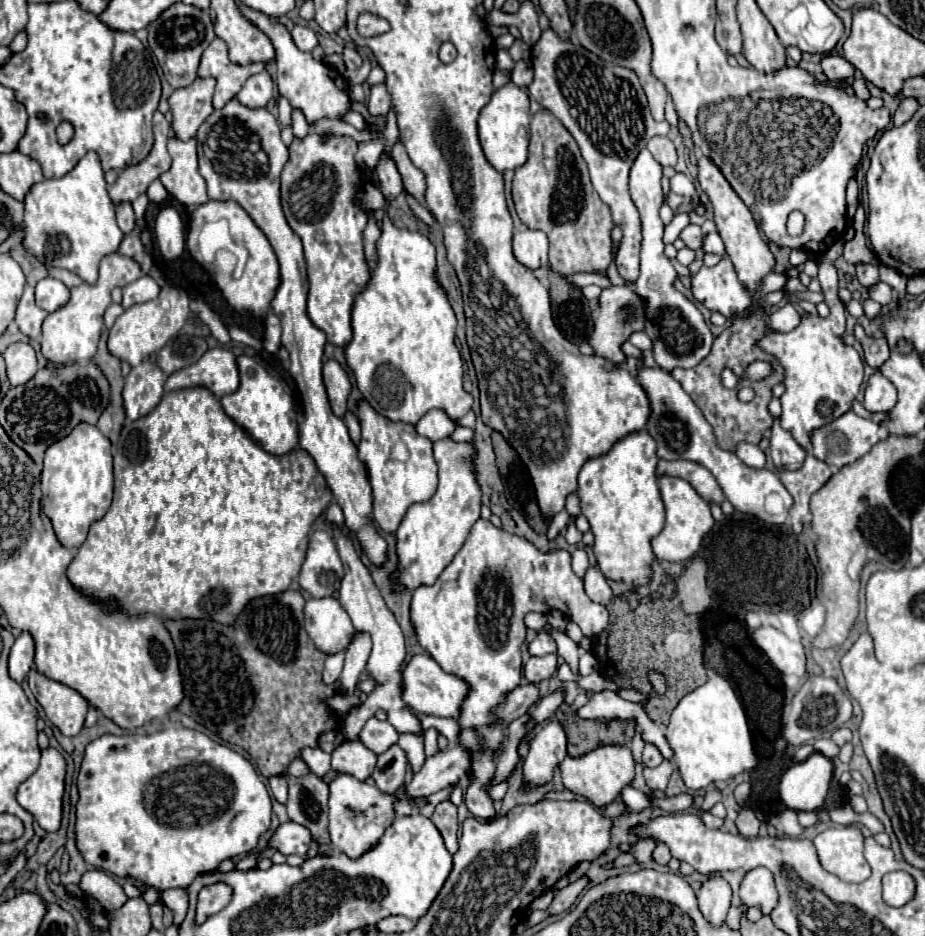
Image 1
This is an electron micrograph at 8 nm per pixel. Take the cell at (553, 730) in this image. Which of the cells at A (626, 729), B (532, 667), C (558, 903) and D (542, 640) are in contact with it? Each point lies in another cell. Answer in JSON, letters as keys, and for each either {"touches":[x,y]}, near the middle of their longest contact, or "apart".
{"A":{"touches":[566,741]},"B":"apart","C":"apart","D":"apart"}

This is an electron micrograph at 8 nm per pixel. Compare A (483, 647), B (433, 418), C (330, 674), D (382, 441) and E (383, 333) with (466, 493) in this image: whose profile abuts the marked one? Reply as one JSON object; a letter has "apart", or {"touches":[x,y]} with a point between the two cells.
{"A":{"touches":[450,561]},"B":{"touches":[441,438]},"C":"apart","D":{"touches":[431,496]},"E":"apart"}

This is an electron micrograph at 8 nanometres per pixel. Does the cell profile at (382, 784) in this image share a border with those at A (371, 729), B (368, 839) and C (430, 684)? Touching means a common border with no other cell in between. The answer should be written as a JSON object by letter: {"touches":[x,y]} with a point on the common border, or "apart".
{"A":{"touches":[387,749]},"B":{"touches":[383,791]},"C":"apart"}

